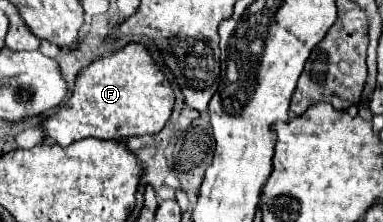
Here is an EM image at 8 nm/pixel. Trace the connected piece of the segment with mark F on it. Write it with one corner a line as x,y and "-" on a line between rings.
131,42
85,66
75,78
71,98
65,106
59,106
53,116
43,118
41,128
45,136
59,146
69,146
87,136
121,140
129,136
157,134
171,116
173,100
173,90
151,62
145,44

